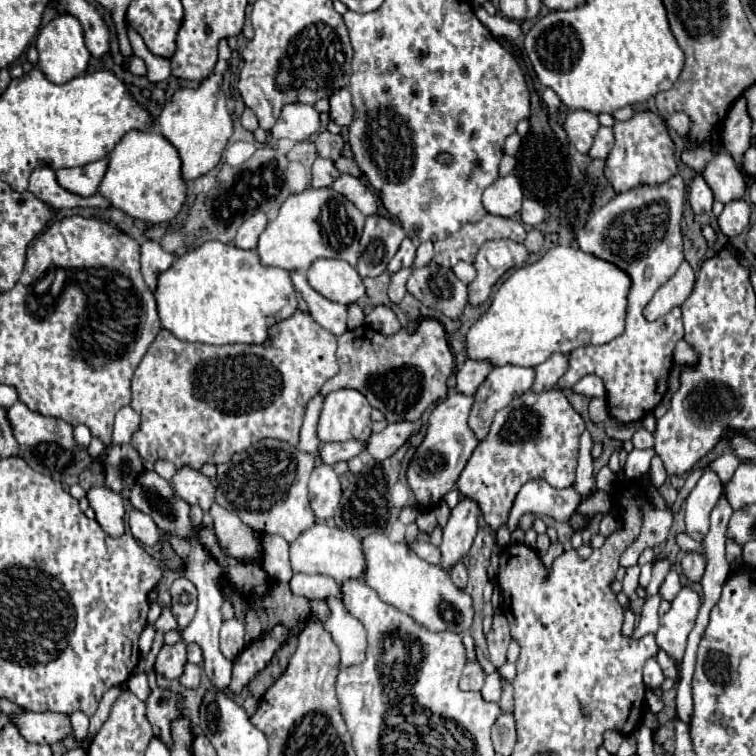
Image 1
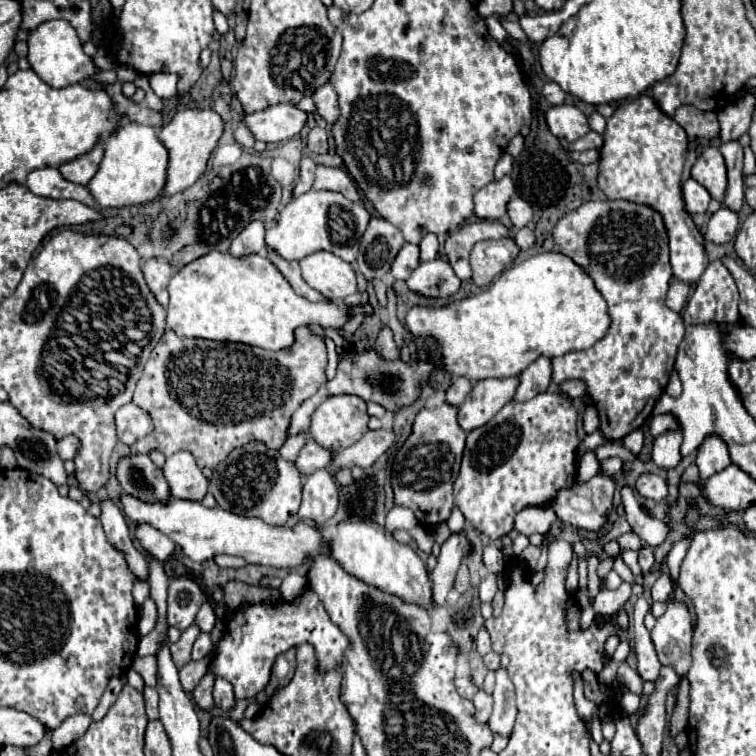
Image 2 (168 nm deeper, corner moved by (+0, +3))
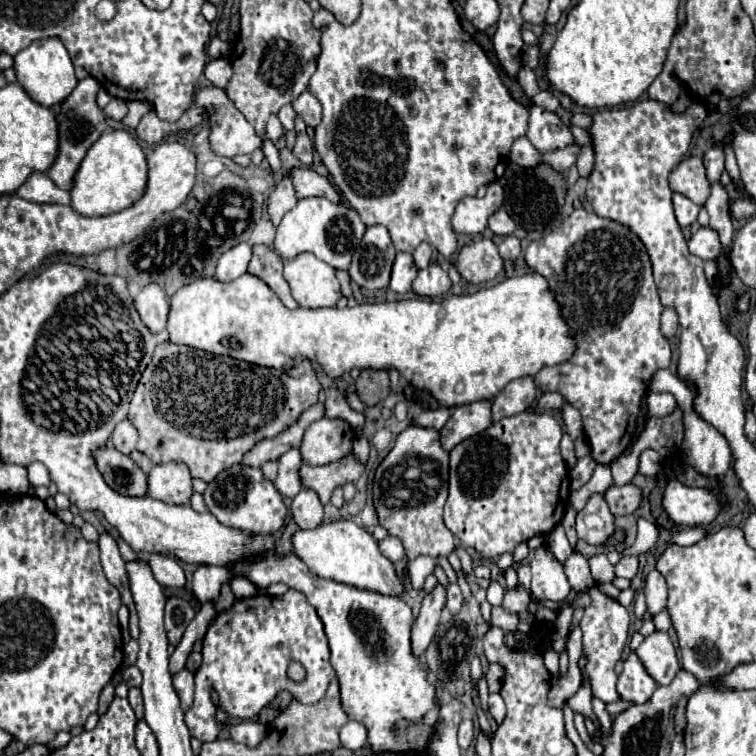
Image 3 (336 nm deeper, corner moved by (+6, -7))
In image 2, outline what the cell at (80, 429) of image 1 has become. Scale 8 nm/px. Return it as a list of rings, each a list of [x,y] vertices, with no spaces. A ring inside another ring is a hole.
[[[67,436],[67,438],[59,440],[57,446],[59,446],[59,458],[73,460],[73,456],[77,454],[77,448],[79,448],[79,440],[75,436]]]

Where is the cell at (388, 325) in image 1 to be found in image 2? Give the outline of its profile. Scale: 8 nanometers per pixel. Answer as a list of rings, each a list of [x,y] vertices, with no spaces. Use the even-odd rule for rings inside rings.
[[[383,328],[377,336],[377,342],[375,342],[375,352],[379,354],[379,358],[383,360],[397,360],[399,358],[399,350],[393,342],[393,334],[389,328]]]

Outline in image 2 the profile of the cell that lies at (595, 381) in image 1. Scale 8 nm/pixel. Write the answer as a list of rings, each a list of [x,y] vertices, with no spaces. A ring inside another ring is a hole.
[[[581,380],[561,382],[561,384],[559,384],[559,390],[561,390],[561,394],[565,394],[565,396],[569,396],[569,398],[581,398],[581,396],[587,394],[585,384],[583,384]]]

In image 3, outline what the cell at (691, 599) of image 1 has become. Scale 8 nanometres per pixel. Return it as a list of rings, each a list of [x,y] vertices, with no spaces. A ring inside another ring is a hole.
[[[653,632],[641,642],[635,652],[641,658],[643,666],[659,666],[659,670],[655,670],[657,682],[671,682],[681,670],[669,632]]]

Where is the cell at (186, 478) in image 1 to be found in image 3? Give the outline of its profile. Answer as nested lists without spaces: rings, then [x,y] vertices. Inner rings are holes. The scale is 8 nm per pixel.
[[[157,464],[149,472],[149,496],[165,504],[189,504],[193,496],[193,484],[187,464]]]

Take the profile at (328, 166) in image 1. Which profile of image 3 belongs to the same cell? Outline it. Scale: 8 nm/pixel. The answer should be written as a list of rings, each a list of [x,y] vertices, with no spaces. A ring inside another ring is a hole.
[[[291,174],[285,176],[277,186],[275,190],[271,192],[269,196],[269,214],[271,214],[271,220],[273,224],[279,224],[281,218],[297,204],[297,196],[295,196],[295,188],[293,188],[293,178]]]

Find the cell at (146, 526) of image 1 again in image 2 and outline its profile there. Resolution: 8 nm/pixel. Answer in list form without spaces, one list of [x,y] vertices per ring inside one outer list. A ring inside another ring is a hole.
[[[141,524],[135,528],[135,538],[139,540],[139,544],[151,554],[155,556],[159,562],[165,562],[169,560],[173,554],[175,554],[175,544],[165,536],[161,534],[159,530],[155,530],[153,526],[149,524]]]

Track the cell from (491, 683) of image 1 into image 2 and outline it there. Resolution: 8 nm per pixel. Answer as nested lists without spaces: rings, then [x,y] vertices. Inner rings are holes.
[[[479,690],[477,696],[473,698],[473,704],[475,704],[475,722],[487,724],[489,716],[491,716],[491,710],[493,710],[493,696]]]

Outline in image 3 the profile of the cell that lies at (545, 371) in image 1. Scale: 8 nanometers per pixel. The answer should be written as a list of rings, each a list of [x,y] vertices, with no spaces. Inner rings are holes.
[[[523,376],[509,382],[503,388],[503,392],[493,398],[493,422],[505,416],[515,416],[519,412],[525,412],[527,408],[531,408],[535,394],[537,394],[537,386],[533,376]]]

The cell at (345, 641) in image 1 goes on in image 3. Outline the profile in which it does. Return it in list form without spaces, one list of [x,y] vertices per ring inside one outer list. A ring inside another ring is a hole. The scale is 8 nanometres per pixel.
[[[289,590],[283,596],[253,596],[245,600],[237,600],[229,610],[217,614],[217,618],[211,622],[205,638],[203,638],[203,664],[195,672],[195,702],[189,712],[185,712],[185,724],[189,726],[189,732],[193,738],[199,738],[201,742],[215,740],[221,726],[215,722],[215,706],[211,702],[211,690],[219,694],[221,706],[229,712],[229,716],[235,718],[253,718],[261,712],[263,706],[267,706],[279,690],[289,690],[299,702],[313,704],[325,696],[325,690],[329,682],[335,678],[335,672],[329,662],[329,644],[327,636],[323,632],[321,618],[317,612],[309,606],[305,596],[297,590]],[[291,662],[301,662],[305,666],[305,678],[301,682],[295,682],[287,676],[287,666]]]

